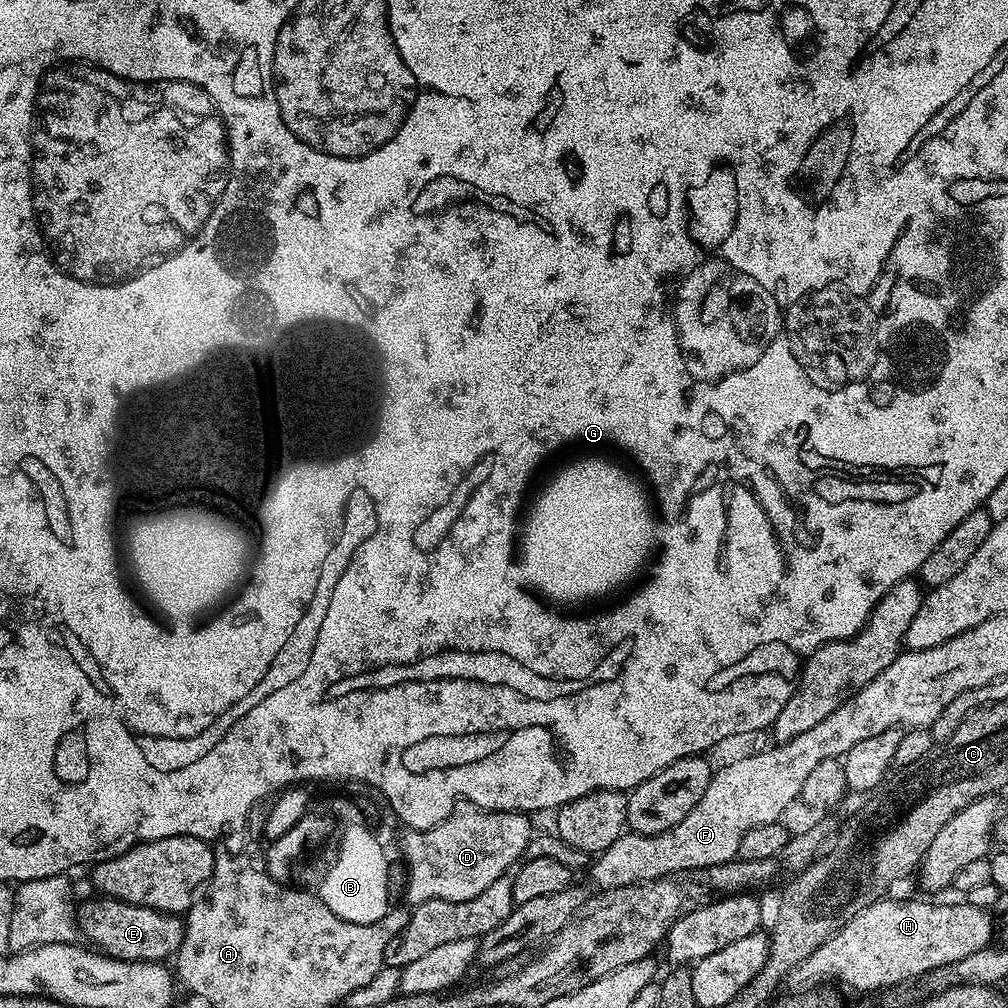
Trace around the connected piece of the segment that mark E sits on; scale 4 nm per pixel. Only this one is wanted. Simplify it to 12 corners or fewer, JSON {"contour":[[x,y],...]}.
{"contour":[[96,898],[75,909],[79,935],[116,960],[175,957],[184,921]]}

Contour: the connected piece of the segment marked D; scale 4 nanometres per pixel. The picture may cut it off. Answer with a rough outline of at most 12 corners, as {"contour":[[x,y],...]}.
{"contour":[[523,812],[405,831],[409,905],[466,902],[534,838]]}

